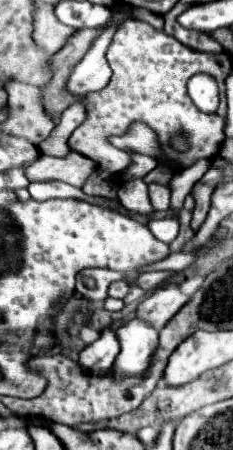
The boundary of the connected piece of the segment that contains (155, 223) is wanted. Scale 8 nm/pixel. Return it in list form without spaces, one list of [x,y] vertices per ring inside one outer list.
[[[172,216],[172,218],[160,218],[160,220],[150,220],[148,222],[148,228],[150,228],[150,232],[158,238],[158,240],[162,240],[162,242],[166,242],[166,244],[170,244],[176,236],[178,236],[178,218],[176,216]]]

